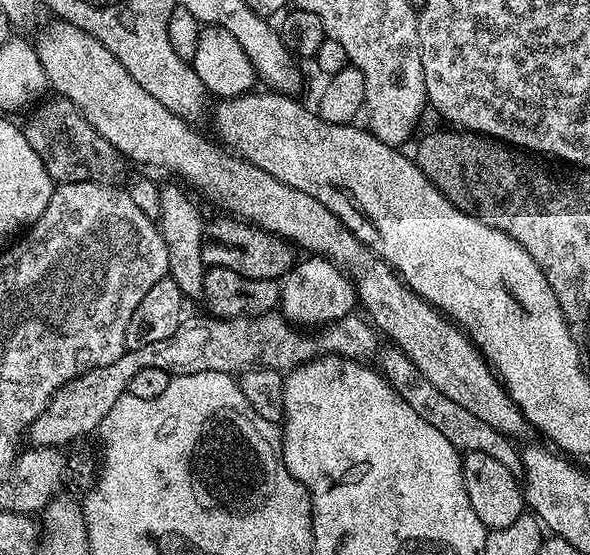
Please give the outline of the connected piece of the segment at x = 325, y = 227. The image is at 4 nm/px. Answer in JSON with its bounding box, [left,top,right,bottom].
[36,19,527,435]

